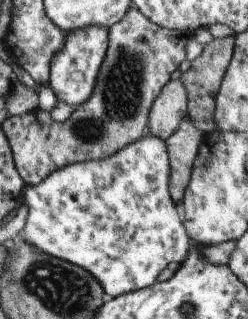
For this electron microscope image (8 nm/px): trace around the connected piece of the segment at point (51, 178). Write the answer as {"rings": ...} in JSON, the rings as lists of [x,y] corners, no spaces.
{"rings":[[[148,134],[146,137],[136,139],[134,142],[127,144],[119,151],[107,157],[96,159],[95,161],[87,160],[85,162],[72,163],[68,166],[61,167],[61,169],[50,173],[43,181],[35,185],[27,185],[24,183],[21,193],[23,202],[25,202],[28,207],[28,214],[20,233],[21,239],[30,246],[35,246],[40,252],[48,253],[57,259],[72,263],[73,266],[88,271],[99,282],[102,291],[105,292],[107,297],[115,297],[116,295],[132,292],[142,287],[152,286],[157,282],[159,272],[164,270],[169,262],[183,261],[186,258],[189,244],[191,244],[184,230],[182,221],[179,219],[178,207],[172,202],[168,192],[170,172],[168,163],[169,158],[168,151],[166,150],[166,143],[159,137]]]}

